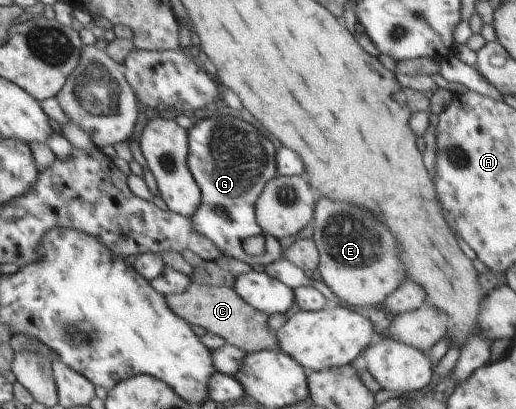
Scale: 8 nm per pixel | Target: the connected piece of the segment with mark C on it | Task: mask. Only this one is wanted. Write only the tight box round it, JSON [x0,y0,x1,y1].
[166,281,280,353]

